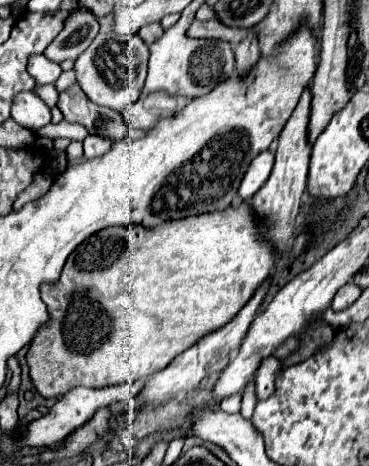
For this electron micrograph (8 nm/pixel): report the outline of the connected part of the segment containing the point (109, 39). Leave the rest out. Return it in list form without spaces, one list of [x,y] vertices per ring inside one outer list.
[[[101,32],[91,46],[75,60],[75,76],[85,96],[99,106],[121,112],[125,106],[135,104],[147,76],[149,48],[139,36],[115,36],[115,32]]]

